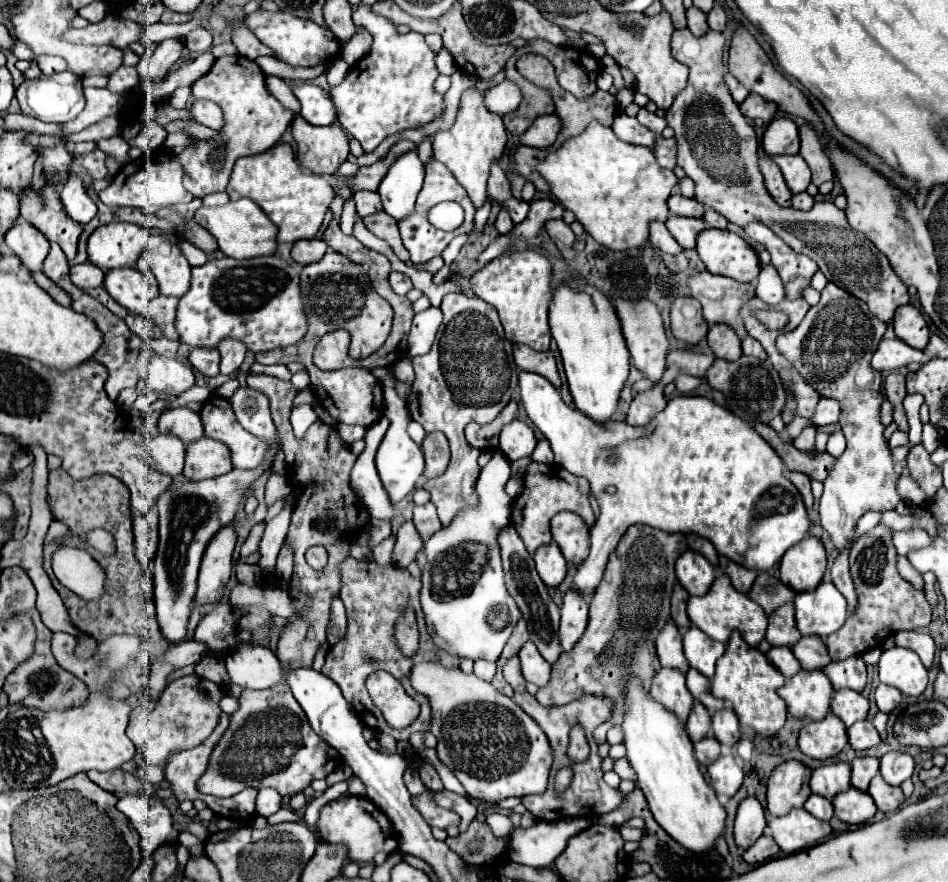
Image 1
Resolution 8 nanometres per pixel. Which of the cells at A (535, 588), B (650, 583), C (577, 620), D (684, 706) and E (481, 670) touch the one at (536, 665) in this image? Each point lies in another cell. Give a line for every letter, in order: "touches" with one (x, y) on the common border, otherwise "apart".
A: touches (539, 652)
B: touches (549, 677)
C: apart
D: apart
E: apart

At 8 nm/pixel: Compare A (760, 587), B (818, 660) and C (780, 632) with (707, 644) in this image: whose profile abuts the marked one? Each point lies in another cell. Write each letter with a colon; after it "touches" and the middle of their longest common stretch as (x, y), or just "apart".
A: apart
B: apart
C: apart

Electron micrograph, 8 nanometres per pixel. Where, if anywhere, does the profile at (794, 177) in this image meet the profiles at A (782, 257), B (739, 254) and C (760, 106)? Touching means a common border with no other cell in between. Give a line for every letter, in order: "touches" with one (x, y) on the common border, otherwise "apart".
A: apart
B: apart
C: apart

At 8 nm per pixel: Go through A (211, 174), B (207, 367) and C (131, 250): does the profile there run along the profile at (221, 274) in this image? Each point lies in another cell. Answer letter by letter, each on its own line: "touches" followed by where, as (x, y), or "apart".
A: apart
B: touches (203, 347)
C: apart

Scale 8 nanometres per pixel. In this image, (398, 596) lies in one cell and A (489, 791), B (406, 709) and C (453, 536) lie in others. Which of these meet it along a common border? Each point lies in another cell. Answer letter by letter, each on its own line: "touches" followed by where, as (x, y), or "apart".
A: touches (434, 660)
B: touches (381, 712)
C: touches (440, 646)

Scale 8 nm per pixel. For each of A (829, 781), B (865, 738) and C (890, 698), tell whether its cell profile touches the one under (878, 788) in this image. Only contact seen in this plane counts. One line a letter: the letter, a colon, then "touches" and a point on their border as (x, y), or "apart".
A: apart
B: apart
C: apart

